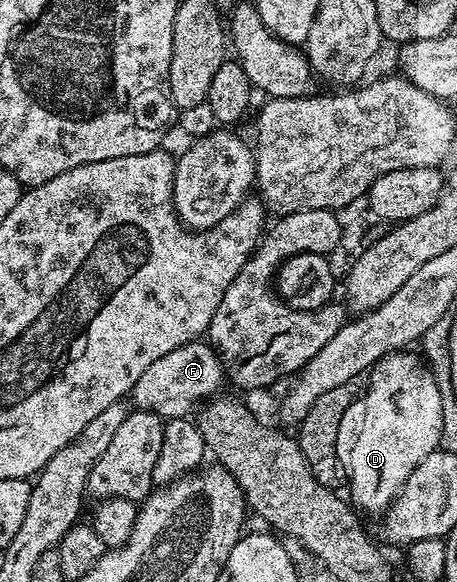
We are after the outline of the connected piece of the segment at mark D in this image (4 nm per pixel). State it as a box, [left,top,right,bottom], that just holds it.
[338,355,441,510]

